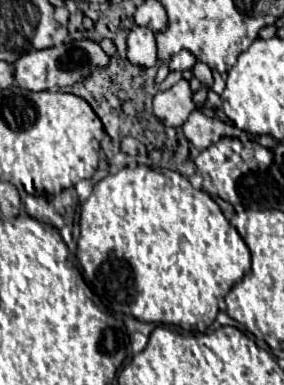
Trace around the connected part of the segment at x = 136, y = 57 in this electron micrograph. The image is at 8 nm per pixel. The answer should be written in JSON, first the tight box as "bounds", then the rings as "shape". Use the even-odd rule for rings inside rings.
{"bounds":[126,27,156,67],"shape":[[[134,27],[126,39],[126,57],[132,65],[154,67],[156,65],[156,41],[154,33],[148,27]]]}

